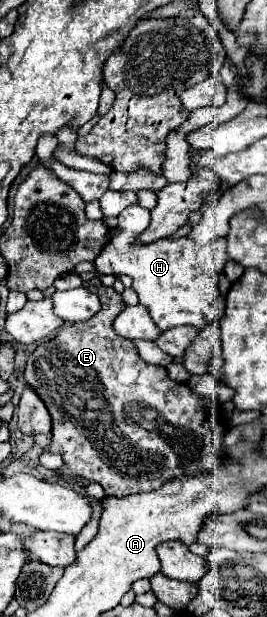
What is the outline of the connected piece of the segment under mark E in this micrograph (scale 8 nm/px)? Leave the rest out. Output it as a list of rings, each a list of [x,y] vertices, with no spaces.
[[[98,286],[98,298],[102,302],[102,310],[94,318],[62,326],[54,340],[40,344],[28,356],[28,364],[24,368],[26,384],[40,394],[52,416],[54,436],[50,452],[62,454],[64,458],[64,466],[54,472],[62,480],[80,478],[96,482],[108,496],[124,498],[136,492],[156,490],[176,476],[210,470],[214,464],[208,458],[208,450],[218,454],[220,438],[214,434],[214,422],[204,410],[202,396],[186,384],[172,380],[164,366],[144,362],[136,346],[114,332],[112,322],[124,310],[124,302],[112,286]]]

